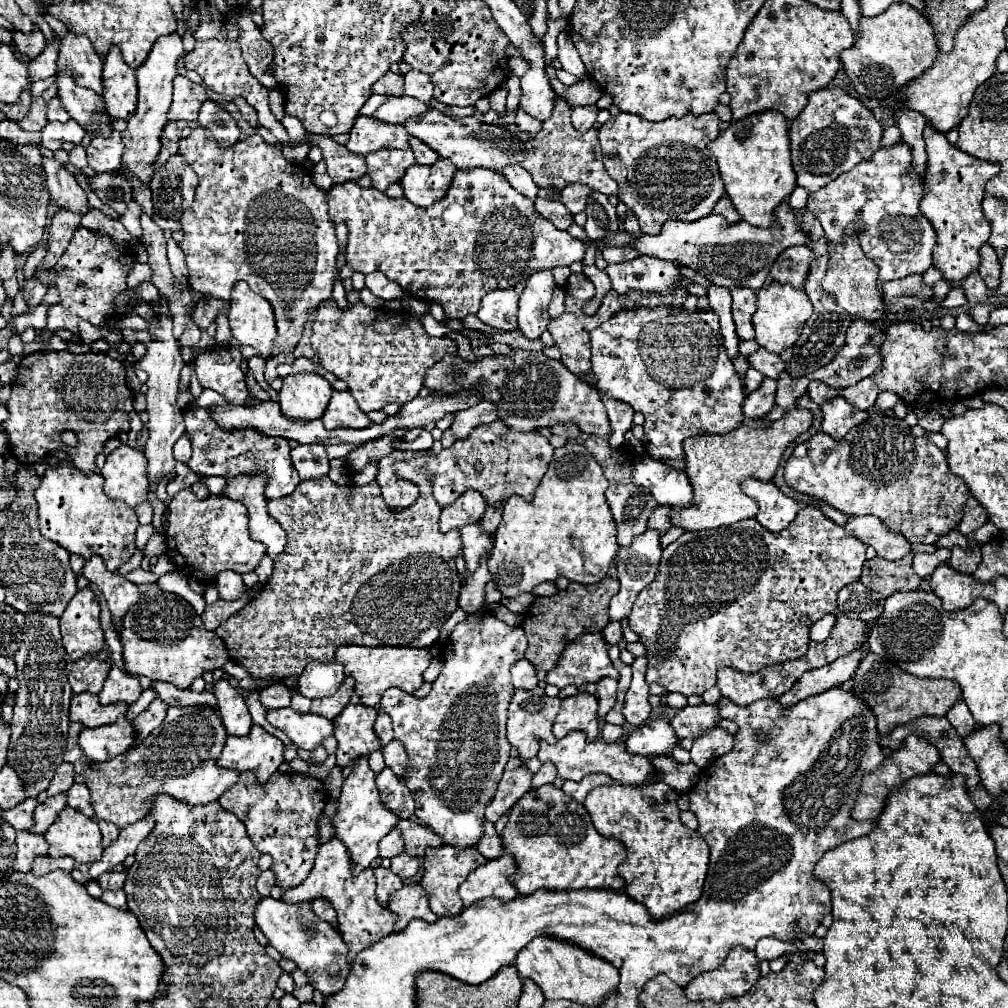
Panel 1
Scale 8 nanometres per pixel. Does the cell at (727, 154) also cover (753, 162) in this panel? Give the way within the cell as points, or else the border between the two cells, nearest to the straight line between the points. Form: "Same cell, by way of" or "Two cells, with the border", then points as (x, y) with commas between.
Same cell, by way of (740, 159)

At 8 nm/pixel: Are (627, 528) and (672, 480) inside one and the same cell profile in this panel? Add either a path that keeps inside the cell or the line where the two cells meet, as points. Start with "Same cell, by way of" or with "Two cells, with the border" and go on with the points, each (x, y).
Two cells, with the border (636, 458), (632, 469), (633, 482), (638, 487), (644, 488), (648, 493), (651, 493), (657, 504)

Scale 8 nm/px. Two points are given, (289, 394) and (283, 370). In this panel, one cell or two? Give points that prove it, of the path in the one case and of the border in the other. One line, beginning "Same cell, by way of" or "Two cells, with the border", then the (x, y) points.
Two cells, with the border (284, 378), (288, 375), (297, 375), (298, 373), (313, 373), (325, 377), (327, 381), (329, 381), (329, 383), (331, 384)

